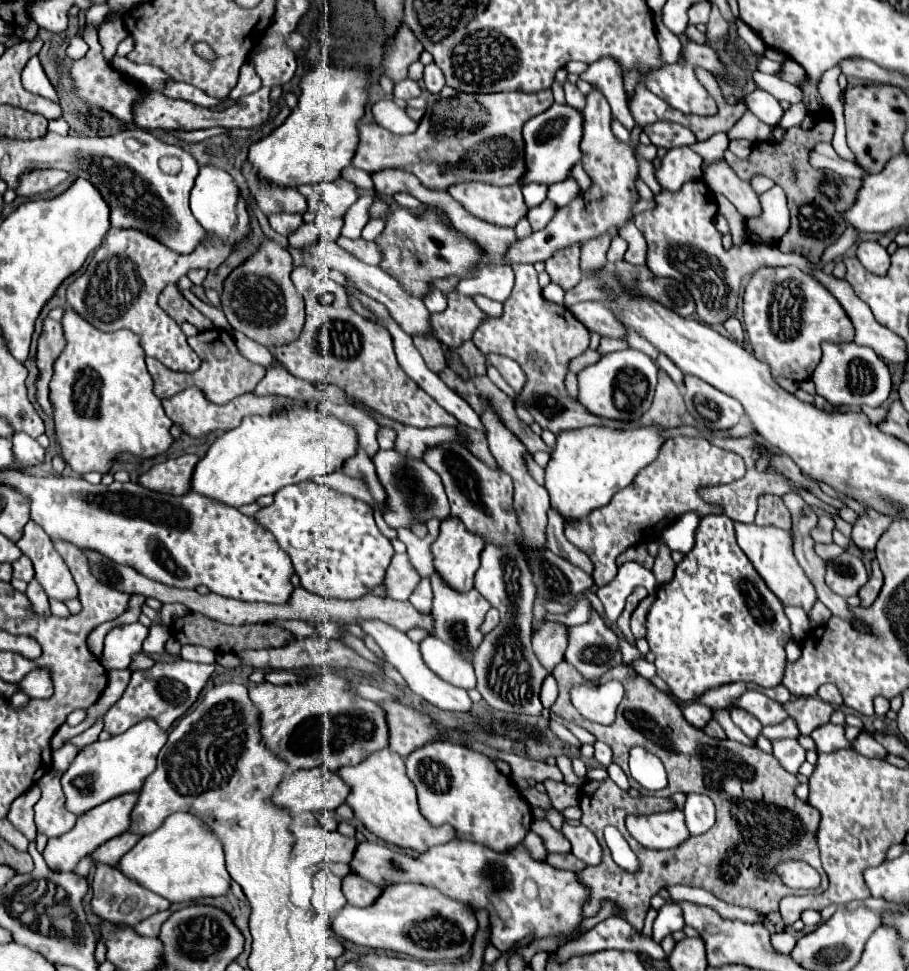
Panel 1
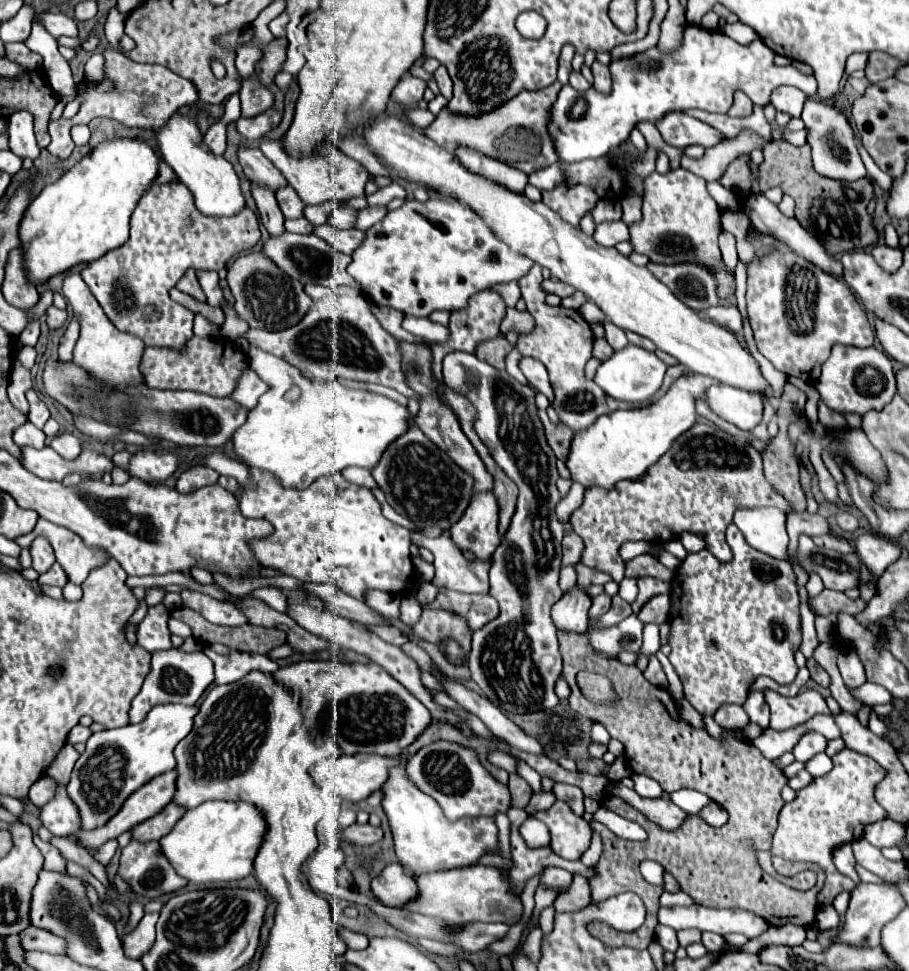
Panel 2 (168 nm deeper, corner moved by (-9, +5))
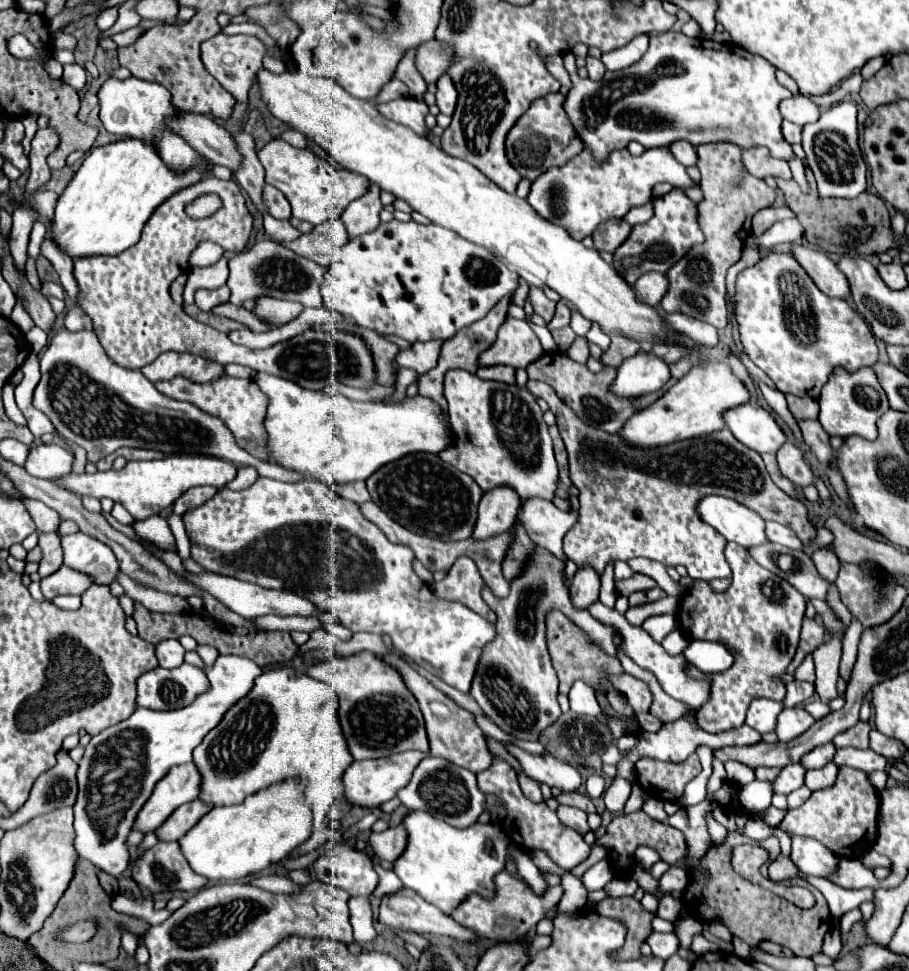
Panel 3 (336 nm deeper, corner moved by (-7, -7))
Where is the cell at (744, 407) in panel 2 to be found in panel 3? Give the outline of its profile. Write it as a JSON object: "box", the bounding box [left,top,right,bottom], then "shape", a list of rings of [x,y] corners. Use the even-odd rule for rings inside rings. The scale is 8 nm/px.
{"box":[725,403,787,453],"shape":[[[753,403],[725,411],[725,423],[743,445],[757,453],[777,453],[787,441],[773,415]]]}

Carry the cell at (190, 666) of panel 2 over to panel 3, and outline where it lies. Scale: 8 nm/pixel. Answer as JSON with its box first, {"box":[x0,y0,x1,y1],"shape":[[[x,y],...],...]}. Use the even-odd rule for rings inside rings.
{"box":[137,663,209,709],"shape":[[[183,663],[177,669],[151,669],[137,681],[137,707],[179,709],[187,707],[209,685],[203,669]]]}

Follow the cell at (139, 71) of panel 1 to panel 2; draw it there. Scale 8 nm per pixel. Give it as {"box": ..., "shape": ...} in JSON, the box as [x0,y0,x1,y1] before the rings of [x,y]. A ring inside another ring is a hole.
{"box":[105,7,127,55],"shape":[[[113,7],[109,11],[109,17],[107,17],[107,23],[105,23],[105,37],[109,41],[109,45],[117,51],[121,51],[123,55],[127,53],[125,49],[121,49],[121,31],[125,27],[125,15],[121,15],[117,11],[117,7]]]}

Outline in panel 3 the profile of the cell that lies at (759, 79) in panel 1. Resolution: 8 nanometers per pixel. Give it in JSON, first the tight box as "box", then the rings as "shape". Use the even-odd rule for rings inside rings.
{"box":[789,157,809,193],"shape":[[[797,157],[791,159],[789,167],[791,167],[793,179],[795,179],[797,185],[801,187],[801,191],[803,191],[803,193],[809,193],[809,183],[807,183],[807,177],[805,177],[805,165],[801,163],[801,159],[797,159]]]}

